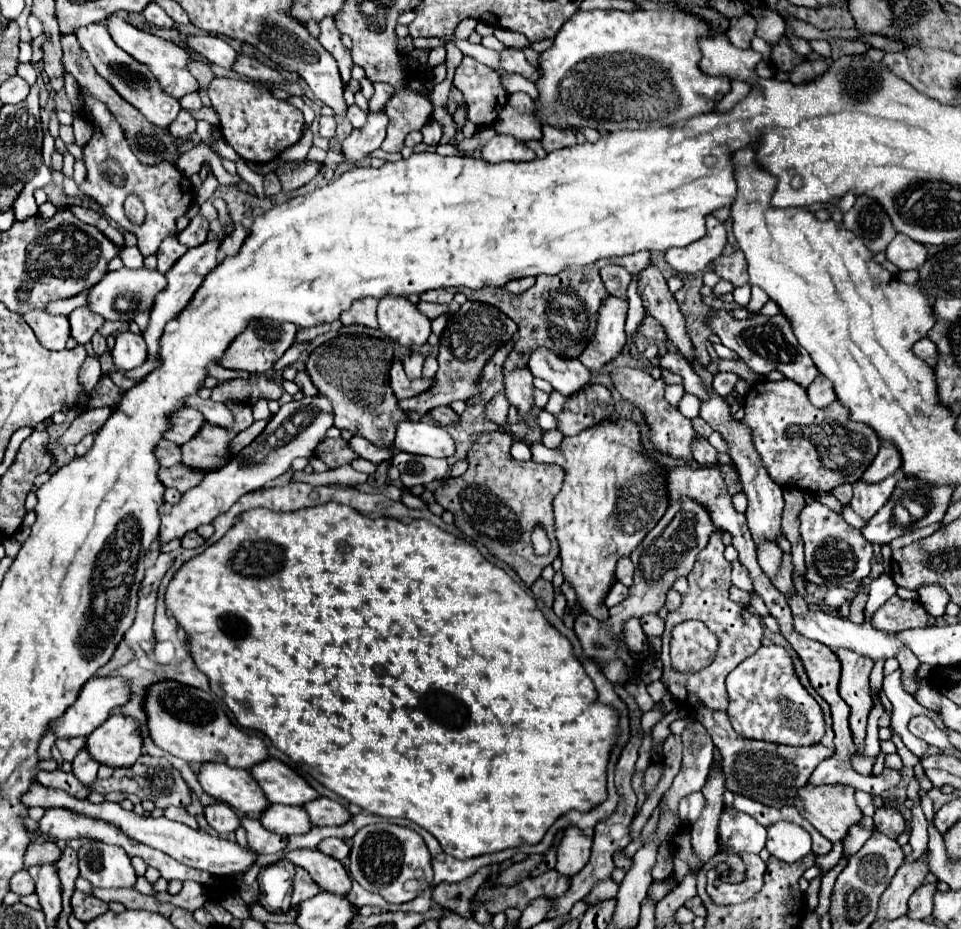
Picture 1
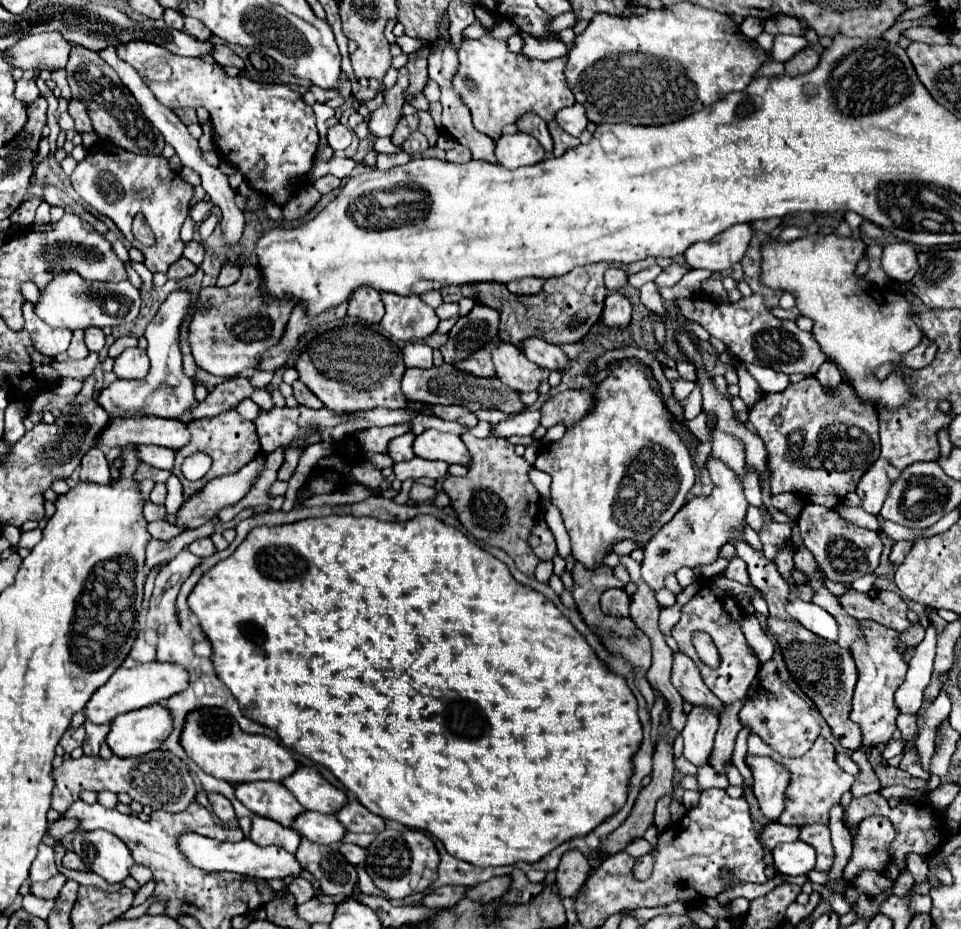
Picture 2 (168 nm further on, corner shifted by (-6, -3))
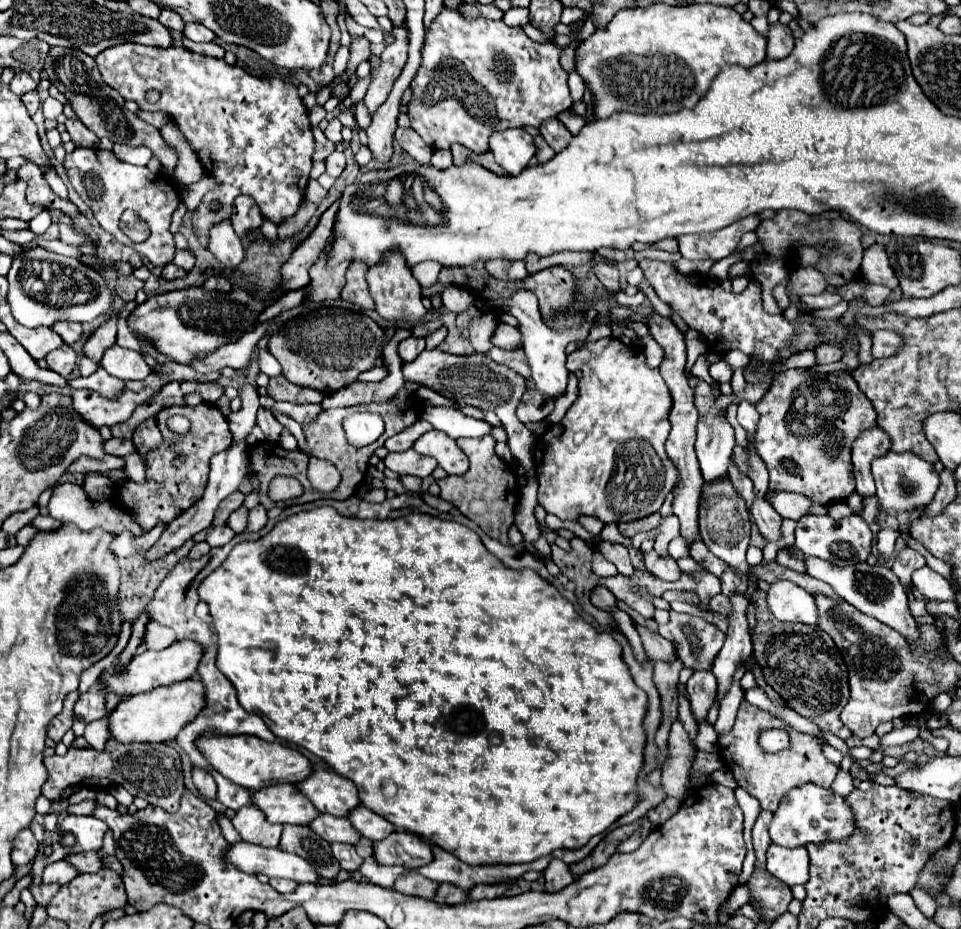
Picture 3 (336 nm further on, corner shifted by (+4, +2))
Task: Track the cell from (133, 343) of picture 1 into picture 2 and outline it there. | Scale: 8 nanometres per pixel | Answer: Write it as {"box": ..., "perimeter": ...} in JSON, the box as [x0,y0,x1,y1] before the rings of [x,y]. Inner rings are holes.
{"box":[113,347,149,379],"perimeter":[[[141,347],[125,349],[115,359],[113,371],[119,379],[143,379],[149,371],[149,357],[147,357],[145,349],[141,349]]]}

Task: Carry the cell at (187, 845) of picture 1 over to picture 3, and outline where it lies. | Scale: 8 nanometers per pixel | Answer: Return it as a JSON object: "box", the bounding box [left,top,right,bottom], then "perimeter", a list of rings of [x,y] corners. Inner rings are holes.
{"box":[227,842,321,884],"perimeter":[[[237,842],[229,848],[227,860],[233,862],[237,868],[241,868],[247,874],[265,874],[269,878],[289,878],[299,884],[317,884],[321,876],[315,872],[315,868],[303,860],[301,856],[293,856],[289,852],[283,852],[281,848],[263,848],[257,844],[247,844],[247,842]]]}

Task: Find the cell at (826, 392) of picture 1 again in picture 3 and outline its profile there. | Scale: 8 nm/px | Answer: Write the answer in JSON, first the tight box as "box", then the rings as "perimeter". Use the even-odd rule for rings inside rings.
{"box":[815,344,843,364],"perimeter":[[[821,344],[821,346],[815,350],[815,356],[817,356],[819,364],[831,364],[831,362],[841,360],[843,348],[839,348],[839,346],[835,346],[835,344]]]}

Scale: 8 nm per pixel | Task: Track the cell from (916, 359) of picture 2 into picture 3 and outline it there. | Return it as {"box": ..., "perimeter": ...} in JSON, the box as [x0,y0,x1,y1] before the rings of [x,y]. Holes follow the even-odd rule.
{"box":[871,330,903,358],"perimeter":[[[875,330],[873,332],[873,346],[871,346],[871,354],[873,358],[889,358],[897,352],[897,348],[903,344],[901,336],[897,332],[889,332],[889,330]]]}

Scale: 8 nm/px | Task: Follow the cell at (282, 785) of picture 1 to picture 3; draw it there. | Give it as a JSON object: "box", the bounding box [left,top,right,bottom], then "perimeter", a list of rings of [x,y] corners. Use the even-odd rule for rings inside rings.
{"box":[297,770,361,816],"perimeter":[[[315,770],[307,780],[297,784],[299,790],[319,808],[333,816],[349,816],[361,804],[357,786],[333,770]]]}

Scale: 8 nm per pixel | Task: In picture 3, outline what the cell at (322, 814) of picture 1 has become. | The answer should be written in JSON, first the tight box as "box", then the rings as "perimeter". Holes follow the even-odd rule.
{"box":[349,806,395,842],"perimeter":[[[365,806],[355,808],[355,810],[349,814],[349,820],[351,820],[351,824],[353,824],[365,838],[369,838],[369,840],[373,840],[373,842],[379,842],[379,840],[387,838],[391,832],[395,832],[395,826],[393,826],[389,820],[385,820],[383,816],[371,812],[371,810],[365,808]]]}

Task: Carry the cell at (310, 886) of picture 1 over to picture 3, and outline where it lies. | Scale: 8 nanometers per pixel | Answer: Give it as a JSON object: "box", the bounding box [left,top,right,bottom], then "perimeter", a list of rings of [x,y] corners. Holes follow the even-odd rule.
{"box":[269,878,297,892],"perimeter":[[[271,878],[269,884],[277,890],[277,892],[293,892],[297,888],[297,882],[293,880],[283,880],[283,878]]]}

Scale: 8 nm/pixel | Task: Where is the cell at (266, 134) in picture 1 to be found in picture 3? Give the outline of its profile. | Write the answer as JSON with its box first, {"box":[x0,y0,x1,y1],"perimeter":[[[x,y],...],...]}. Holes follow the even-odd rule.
{"box":[95,44,313,248],"perimeter":[[[119,44],[115,48],[103,50],[95,58],[95,62],[105,84],[117,88],[117,92],[121,92],[125,100],[137,102],[139,110],[165,112],[185,136],[205,172],[215,178],[217,190],[207,192],[201,204],[193,210],[193,232],[203,248],[207,248],[207,236],[211,226],[231,216],[231,202],[239,194],[251,196],[259,204],[263,218],[271,220],[273,224],[281,224],[283,220],[287,220],[287,216],[295,216],[299,204],[305,200],[305,186],[309,180],[313,156],[311,122],[295,84],[279,78],[256,78],[241,70],[239,66],[229,66],[225,60],[195,54],[183,46],[151,48],[141,44]],[[149,88],[157,88],[161,92],[159,102],[145,102],[145,92]],[[213,200],[221,202],[221,210],[217,214],[209,212],[209,204]]]}

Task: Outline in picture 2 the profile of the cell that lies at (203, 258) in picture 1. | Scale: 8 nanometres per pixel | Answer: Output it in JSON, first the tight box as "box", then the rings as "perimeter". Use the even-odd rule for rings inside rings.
{"box":[99,287,197,417],"perimeter":[[[181,287],[177,291],[171,291],[167,299],[161,303],[157,315],[147,325],[145,337],[149,341],[149,359],[151,367],[147,377],[137,381],[125,381],[115,379],[109,387],[105,387],[99,395],[99,405],[111,415],[119,417],[133,417],[133,415],[157,415],[157,417],[181,417],[193,409],[197,403],[195,399],[195,385],[189,377],[181,371],[181,347],[179,347],[179,333],[185,317],[191,311],[191,291],[187,287]]]}

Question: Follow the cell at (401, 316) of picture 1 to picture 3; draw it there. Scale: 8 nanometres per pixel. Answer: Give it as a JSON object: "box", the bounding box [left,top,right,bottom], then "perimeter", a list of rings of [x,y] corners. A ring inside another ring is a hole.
{"box":[367,252,427,322],"perimeter":[[[387,252],[379,264],[371,266],[367,272],[367,284],[371,290],[371,296],[375,300],[375,310],[391,322],[421,322],[427,314],[425,306],[421,304],[421,286],[413,278],[411,270],[407,268],[407,262],[399,252]]]}

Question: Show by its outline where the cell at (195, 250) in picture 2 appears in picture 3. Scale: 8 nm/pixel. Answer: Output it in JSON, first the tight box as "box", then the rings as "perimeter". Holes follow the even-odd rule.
{"box":[173,250,195,272],"perimeter":[[[177,250],[175,252],[175,258],[173,258],[175,266],[183,268],[185,272],[189,272],[193,266],[195,266],[195,256],[191,252],[185,252],[185,250]]]}

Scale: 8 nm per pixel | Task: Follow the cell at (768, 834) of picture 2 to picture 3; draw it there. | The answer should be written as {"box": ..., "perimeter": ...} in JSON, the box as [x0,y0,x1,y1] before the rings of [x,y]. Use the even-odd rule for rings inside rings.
{"box":[769,784,855,848],"perimeter":[[[805,784],[791,790],[791,796],[785,796],[779,808],[773,812],[769,826],[771,840],[785,848],[797,848],[807,844],[825,844],[847,840],[855,830],[855,818],[851,806],[843,796],[835,794],[831,788],[819,788],[817,784]]]}

